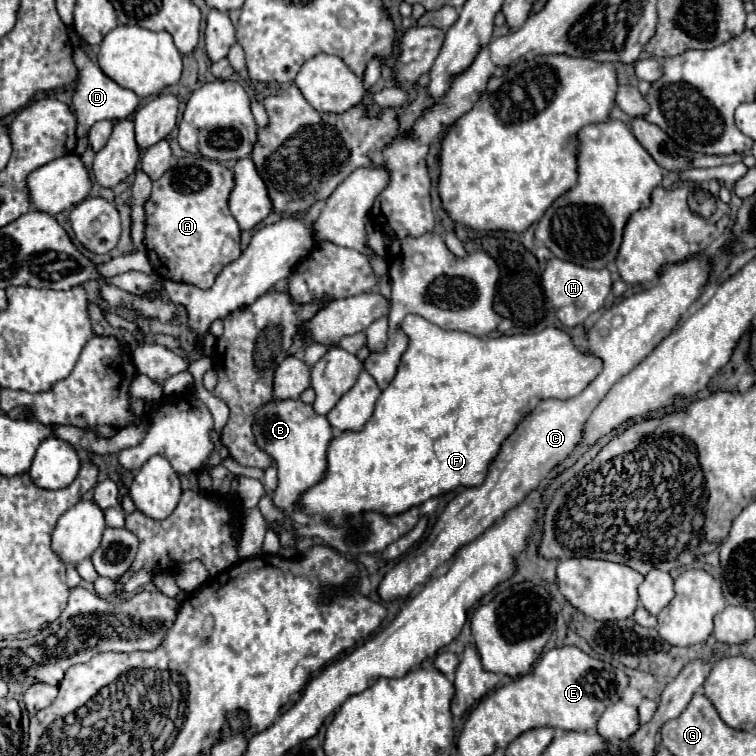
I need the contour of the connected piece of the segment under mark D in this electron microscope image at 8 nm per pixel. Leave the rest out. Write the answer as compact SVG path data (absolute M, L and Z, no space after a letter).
M80 48L74 50L74 62L78 68L78 82L76 82L76 94L74 94L74 110L76 110L76 118L78 118L78 136L82 136L84 132L88 132L88 128L98 122L98 120L122 120L128 118L140 104L140 98L132 92L126 90L122 86L118 86L114 80L110 80L100 66L96 66L86 52L82 52Z

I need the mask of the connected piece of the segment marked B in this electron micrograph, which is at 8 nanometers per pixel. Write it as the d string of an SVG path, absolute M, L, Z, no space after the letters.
M300 398L272 400L256 410L252 432L256 438L256 446L264 450L278 468L278 488L272 494L274 504L288 514L296 514L300 494L316 484L316 480L324 478L326 448L328 440L334 436L330 422L326 420L326 416L316 414L314 408L310 404L304 404Z

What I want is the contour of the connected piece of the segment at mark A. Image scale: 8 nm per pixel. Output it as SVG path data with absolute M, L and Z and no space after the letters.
M184 156L154 182L146 208L146 250L158 276L210 288L220 270L240 256L240 226L228 210L234 172L202 156Z

